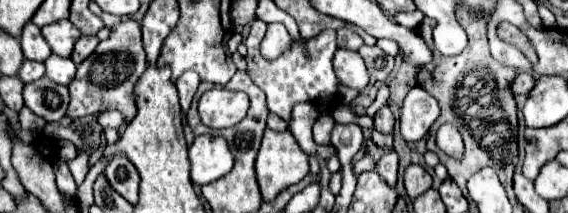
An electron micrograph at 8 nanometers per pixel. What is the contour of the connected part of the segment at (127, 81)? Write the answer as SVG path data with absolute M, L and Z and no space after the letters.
M124 19L116 23L112 27L110 37L106 41L100 41L96 51L84 63L78 65L78 73L74 81L68 85L70 105L66 115L72 119L80 119L88 115L98 115L100 111L106 111L106 109L116 109L126 117L124 123L130 123L136 115L132 89L134 89L134 83L144 73L144 69L146 69L146 53L142 47L140 21Z

